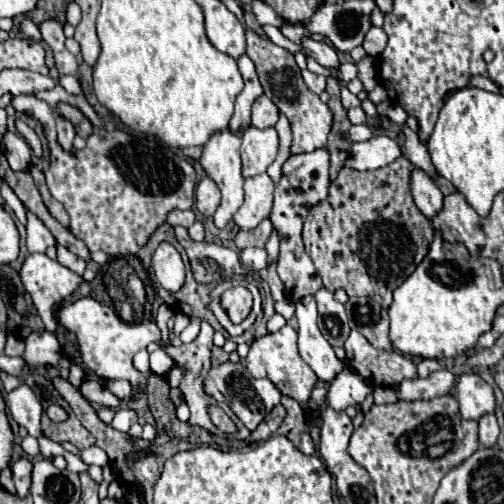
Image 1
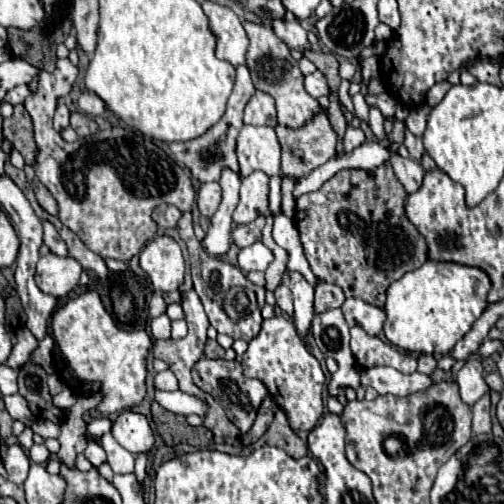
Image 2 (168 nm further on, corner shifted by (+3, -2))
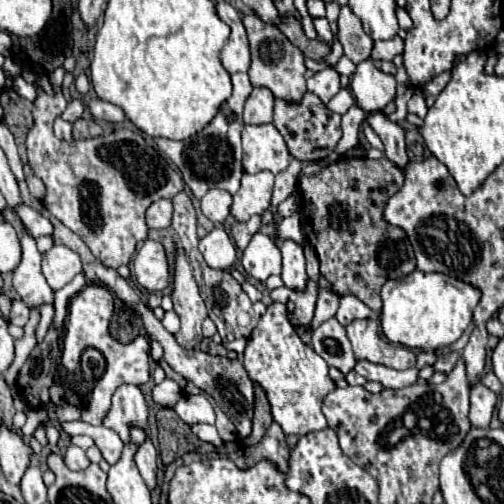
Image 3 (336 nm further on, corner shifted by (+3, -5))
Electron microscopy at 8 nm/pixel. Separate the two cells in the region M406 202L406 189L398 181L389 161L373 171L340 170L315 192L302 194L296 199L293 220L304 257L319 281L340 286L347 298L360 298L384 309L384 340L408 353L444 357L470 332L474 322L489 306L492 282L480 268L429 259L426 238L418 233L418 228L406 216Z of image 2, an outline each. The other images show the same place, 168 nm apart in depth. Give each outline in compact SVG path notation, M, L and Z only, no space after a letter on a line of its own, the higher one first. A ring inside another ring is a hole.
M390 161L373 171L340 170L315 192L302 194L296 199L293 220L312 273L321 282L340 286L345 297L360 298L384 309L388 287L429 260L426 238L406 216L406 202L406 189L395 176Z
M426 260L422 266L404 274L388 287L382 336L394 347L408 353L418 352L434 357L449 355L489 306L491 287L488 274L480 268L456 262Z

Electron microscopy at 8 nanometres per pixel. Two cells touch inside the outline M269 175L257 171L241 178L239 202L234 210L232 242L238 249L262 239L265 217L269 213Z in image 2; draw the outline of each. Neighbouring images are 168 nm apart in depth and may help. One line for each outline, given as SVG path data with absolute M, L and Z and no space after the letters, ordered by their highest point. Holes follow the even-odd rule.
M257 171L241 178L239 202L234 210L234 225L254 222L258 216L269 213L269 175Z
M258 216L254 222L245 225L234 225L232 231L232 242L238 249L252 246L262 239L262 230L265 226L265 217Z

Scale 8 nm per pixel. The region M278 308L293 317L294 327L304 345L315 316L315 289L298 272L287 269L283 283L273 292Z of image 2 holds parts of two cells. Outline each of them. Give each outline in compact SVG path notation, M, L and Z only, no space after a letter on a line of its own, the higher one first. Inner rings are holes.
M287 269L283 276L283 284L290 289L293 296L293 323L296 332L304 345L306 336L311 332L313 316L315 316L315 289L298 272Z
M282 283L273 294L276 297L278 308L288 314L288 316L293 317L293 296L290 289Z

